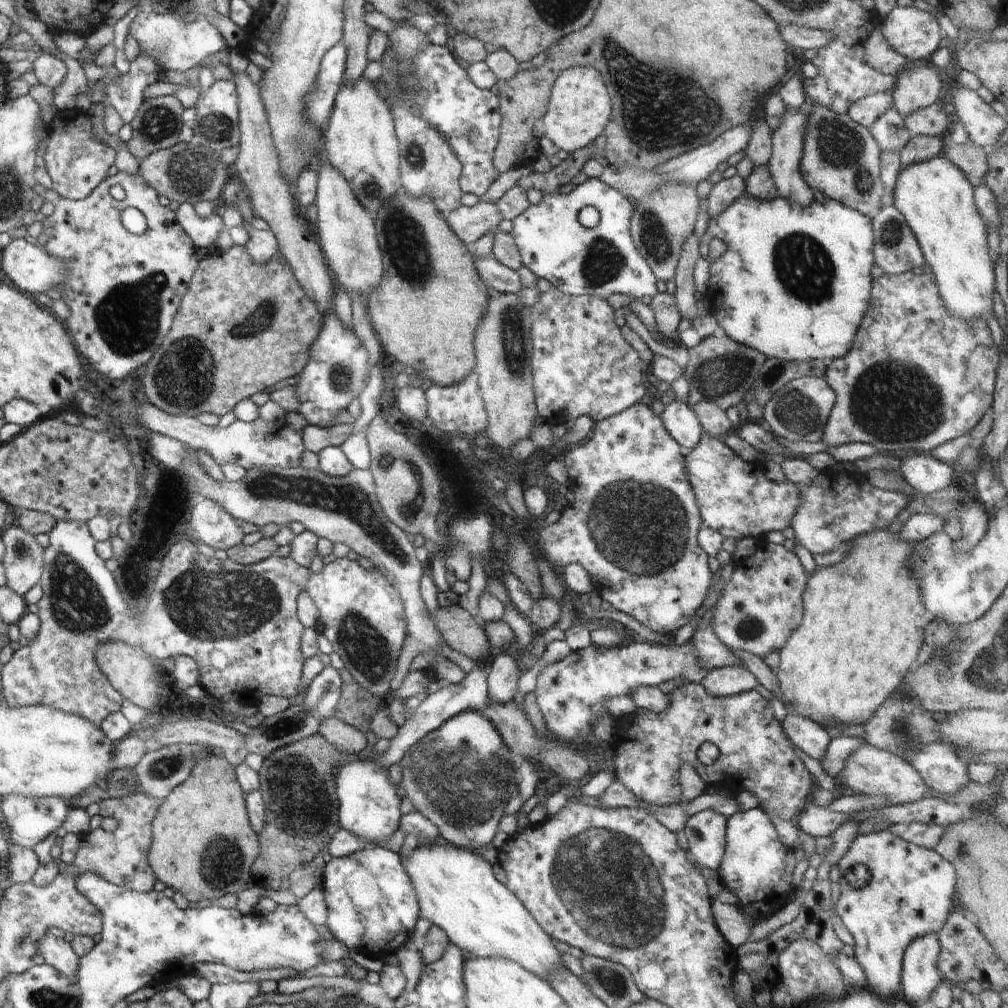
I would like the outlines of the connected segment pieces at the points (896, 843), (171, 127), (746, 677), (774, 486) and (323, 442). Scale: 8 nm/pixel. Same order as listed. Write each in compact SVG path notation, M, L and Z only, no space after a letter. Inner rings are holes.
M887 831L859 835L842 856L838 868L841 873L838 883L842 890L835 914L854 938L855 958L866 976L867 987L882 999L898 997L901 991L903 955L907 947L919 937L938 933L944 927L945 919L951 914L956 883L955 869L933 849L915 846ZM856 864L866 866L870 873L870 882L864 888L854 888L846 881L846 871Z
M174 96L145 99L130 123L132 138L128 150L139 162L151 153L171 148L179 141L183 126L183 106Z
M742 665L726 666L708 671L706 677L698 682L706 693L714 697L730 697L755 690L759 683L752 672Z
M704 433L699 444L692 451L686 452L685 464L689 482L694 488L698 502L702 526L714 530L723 538L732 537L737 540L740 537L757 537L772 531L783 531L784 528L792 526L794 516L803 502L798 485L788 480L784 482L768 480L765 478L764 463L760 460L744 462L725 444L723 438L716 439Z
M339 423L328 427L308 425L301 434L305 450L318 454L327 447L340 447L350 432L351 424Z

